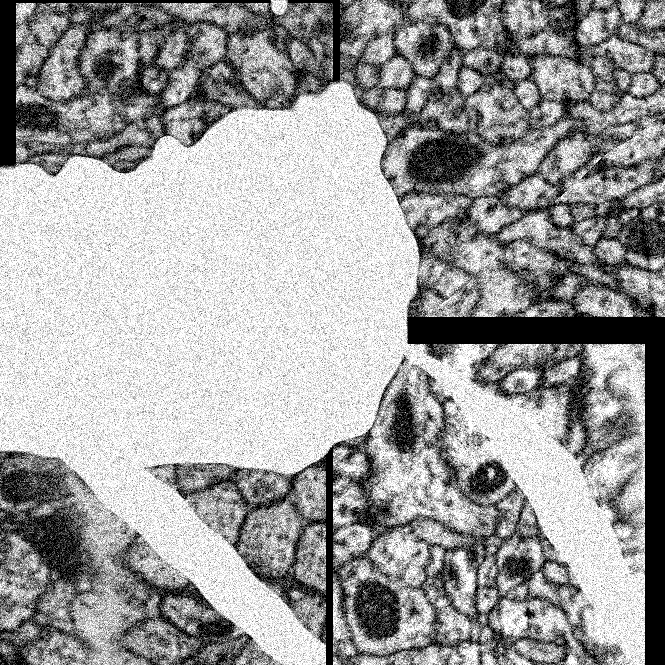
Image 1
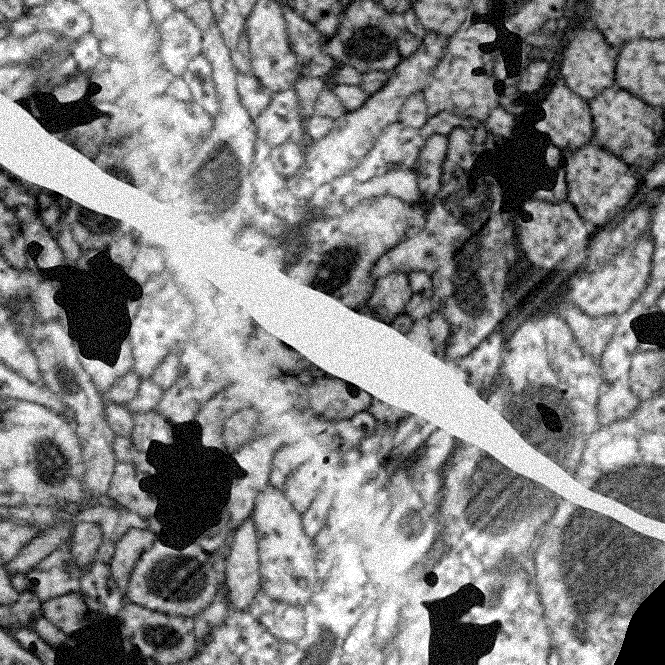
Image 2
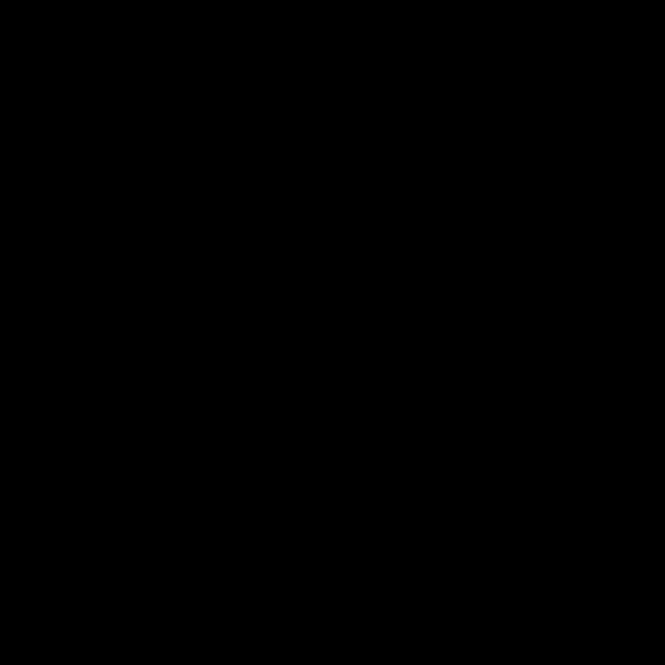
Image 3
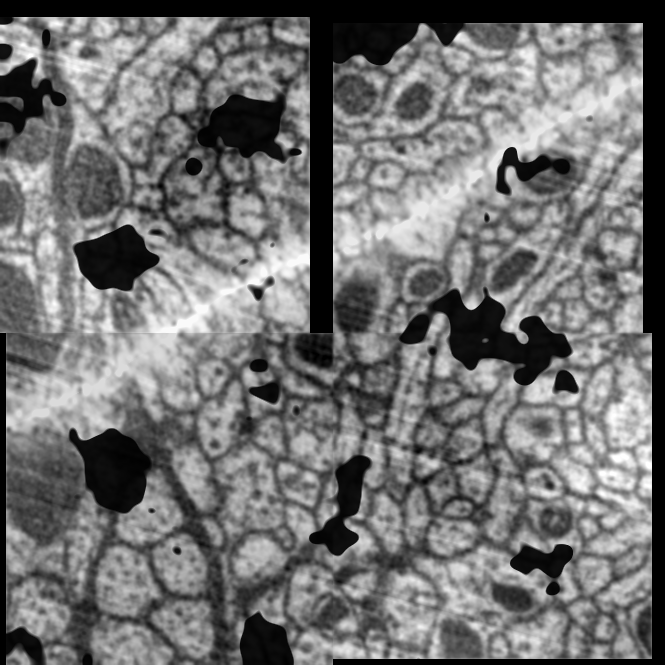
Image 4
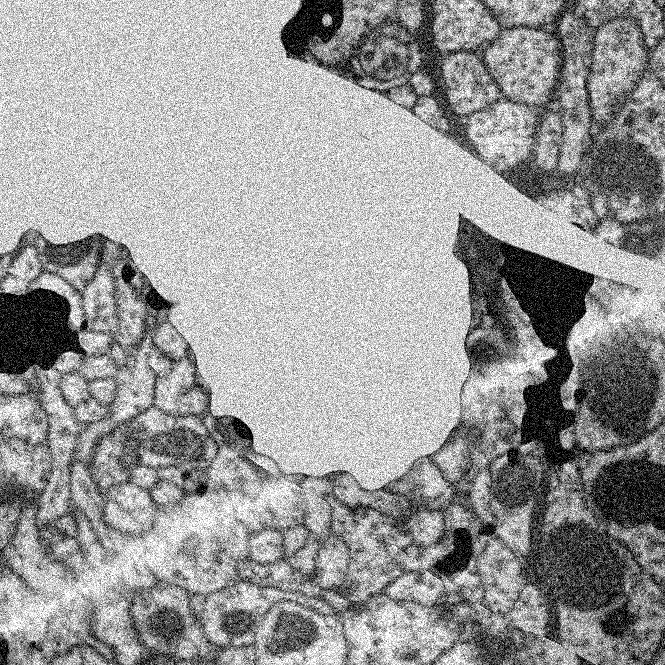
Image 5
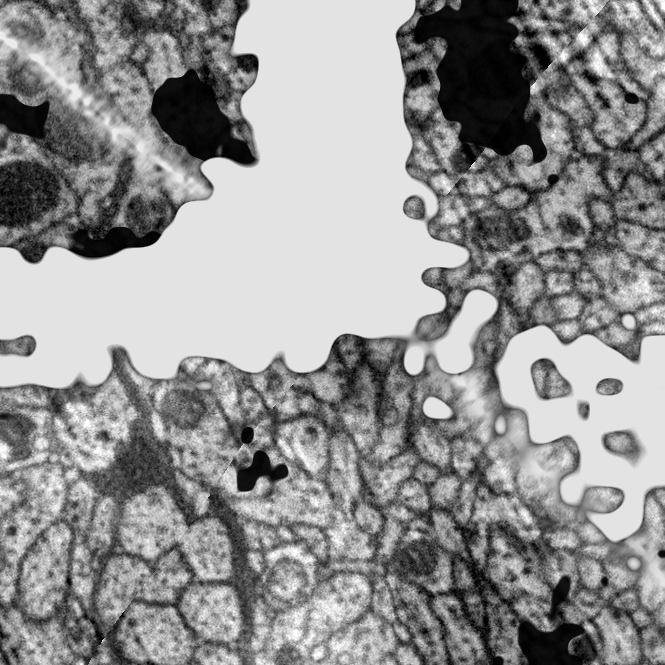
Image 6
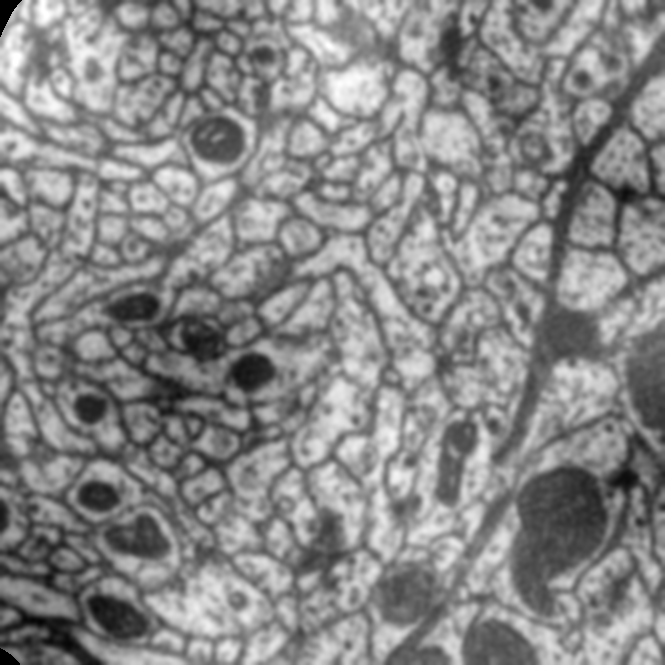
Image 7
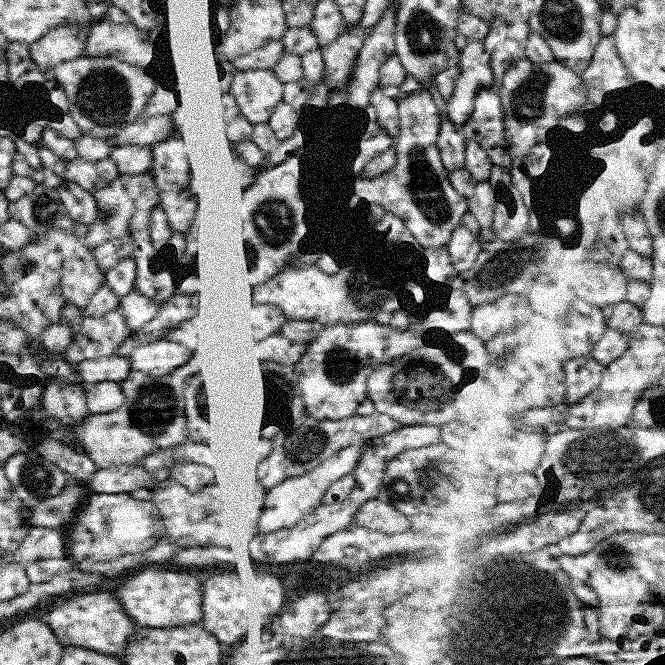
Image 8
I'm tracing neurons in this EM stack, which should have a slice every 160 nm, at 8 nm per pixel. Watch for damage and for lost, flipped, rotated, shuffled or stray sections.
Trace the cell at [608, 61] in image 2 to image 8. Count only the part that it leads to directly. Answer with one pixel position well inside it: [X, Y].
[28, 645]

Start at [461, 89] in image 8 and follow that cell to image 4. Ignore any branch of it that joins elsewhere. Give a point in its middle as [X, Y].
[499, 127]

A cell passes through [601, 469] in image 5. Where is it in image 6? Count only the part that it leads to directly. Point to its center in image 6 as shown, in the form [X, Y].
[16, 192]

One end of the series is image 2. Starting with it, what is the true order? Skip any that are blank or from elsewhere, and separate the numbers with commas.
2, 1, 6, 5, 7, 4, 8

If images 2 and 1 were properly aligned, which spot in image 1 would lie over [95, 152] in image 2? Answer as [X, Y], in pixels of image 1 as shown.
[454, 11]

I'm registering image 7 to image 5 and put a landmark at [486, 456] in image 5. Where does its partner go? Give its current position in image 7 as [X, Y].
[408, 542]

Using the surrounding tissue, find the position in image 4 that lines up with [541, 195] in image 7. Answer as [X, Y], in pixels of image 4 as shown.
[244, 547]

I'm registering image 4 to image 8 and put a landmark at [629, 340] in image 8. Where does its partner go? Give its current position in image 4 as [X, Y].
[175, 85]

